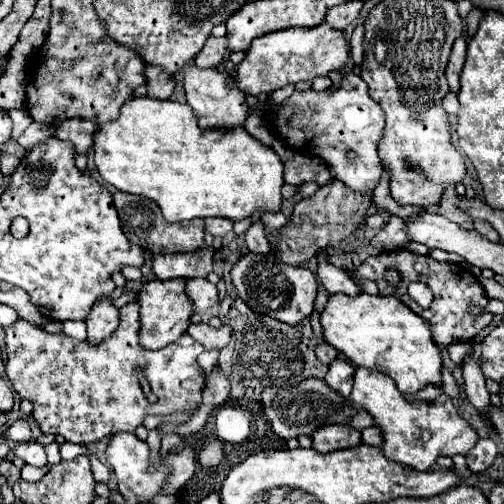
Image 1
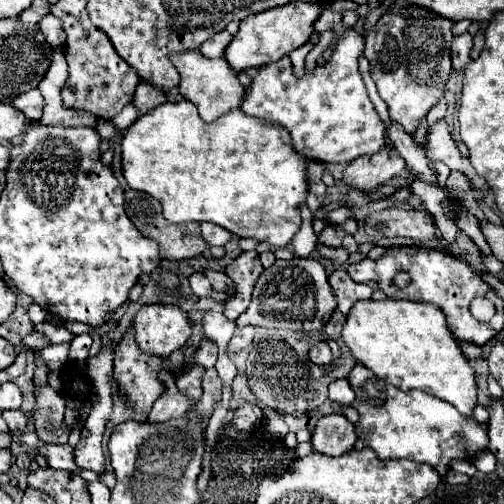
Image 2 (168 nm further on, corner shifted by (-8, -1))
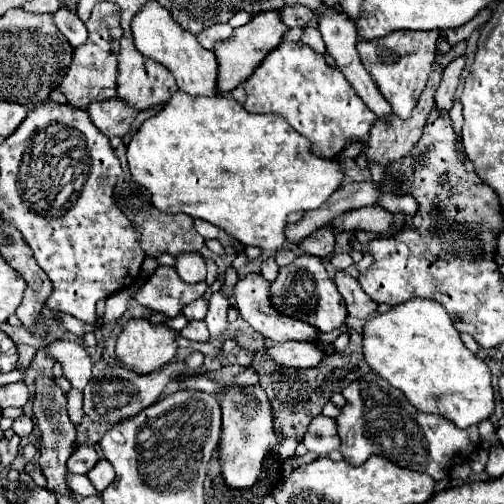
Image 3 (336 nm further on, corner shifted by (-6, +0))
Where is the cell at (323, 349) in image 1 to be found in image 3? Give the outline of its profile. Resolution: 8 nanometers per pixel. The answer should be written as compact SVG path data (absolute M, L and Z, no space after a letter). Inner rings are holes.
M278 343L270 347L264 353L268 359L276 361L280 367L292 367L292 369L302 369L302 367L316 367L326 355L312 343Z

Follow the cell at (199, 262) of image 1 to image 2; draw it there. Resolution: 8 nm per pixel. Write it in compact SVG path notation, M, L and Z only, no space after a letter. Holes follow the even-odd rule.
M204 268L202 272L204 272L204 276L208 276L214 290L230 290L230 294L234 294L234 284L224 272L214 270L214 268Z

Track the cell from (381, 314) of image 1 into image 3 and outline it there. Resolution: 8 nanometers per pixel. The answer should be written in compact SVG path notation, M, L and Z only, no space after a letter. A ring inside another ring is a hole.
M410 299L410 301L406 301L406 303L398 305L398 307L392 307L388 313L376 313L376 315L372 315L372 317L368 319L366 327L364 327L364 341L362 341L362 345L364 345L364 357L366 357L366 361L368 361L368 365L370 365L370 369L372 369L374 373L378 373L382 379L386 379L390 385L394 385L396 389L400 389L400 391L408 397L408 401L410 401L414 407L418 407L418 411L422 411L422 413L436 413L436 415L442 415L444 419L452 419L452 423L454 423L456 427L460 427L460 429L466 429L466 427L470 427L470 425L478 425L480 421L492 417L492 413L494 413L492 371L488 369L488 365L486 365L478 355L474 355L474 353L462 343L460 333L454 329L454 325L452 325L450 317L446 315L444 307L438 305L438 303L434 303L432 299Z

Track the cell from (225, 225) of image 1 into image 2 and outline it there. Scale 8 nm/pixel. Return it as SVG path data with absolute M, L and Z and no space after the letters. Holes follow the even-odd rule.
M202 222L202 238L208 246L226 246L232 238L232 234L226 228L220 228L212 222Z

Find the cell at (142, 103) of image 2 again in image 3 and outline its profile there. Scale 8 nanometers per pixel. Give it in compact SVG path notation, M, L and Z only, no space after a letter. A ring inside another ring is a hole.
M108 99L102 103L90 103L88 113L92 123L106 135L106 137L124 137L130 131L130 125L136 117L136 111L132 111L124 101L120 99Z

